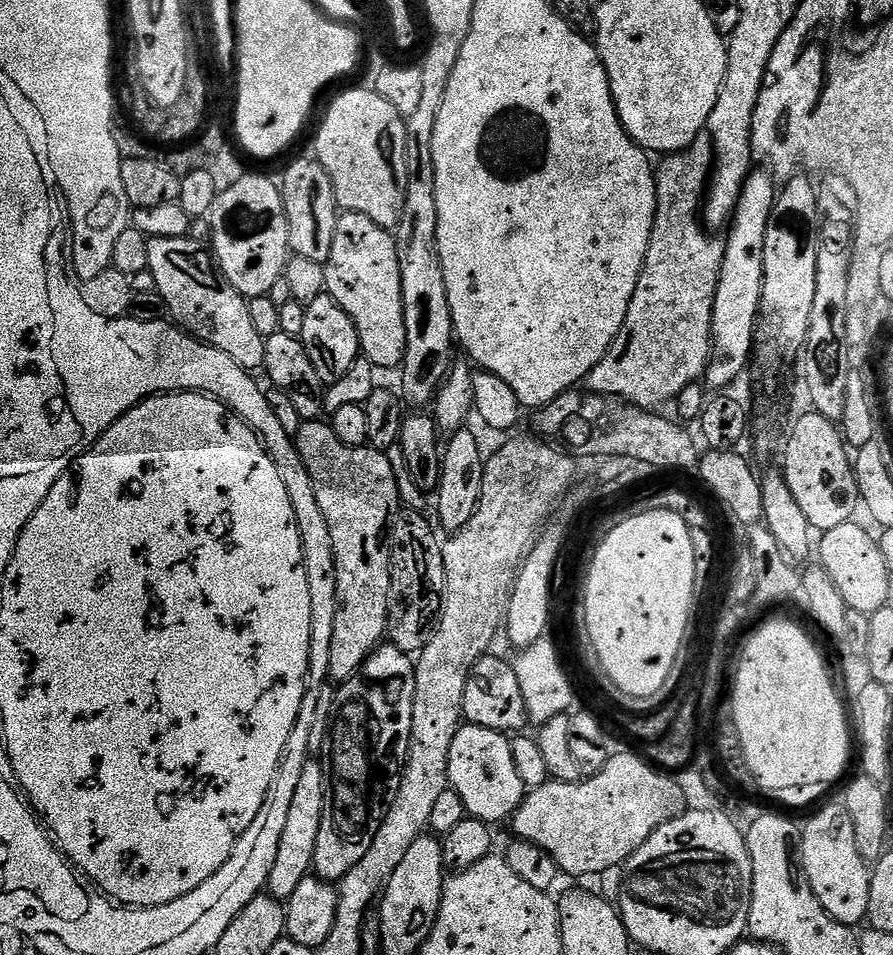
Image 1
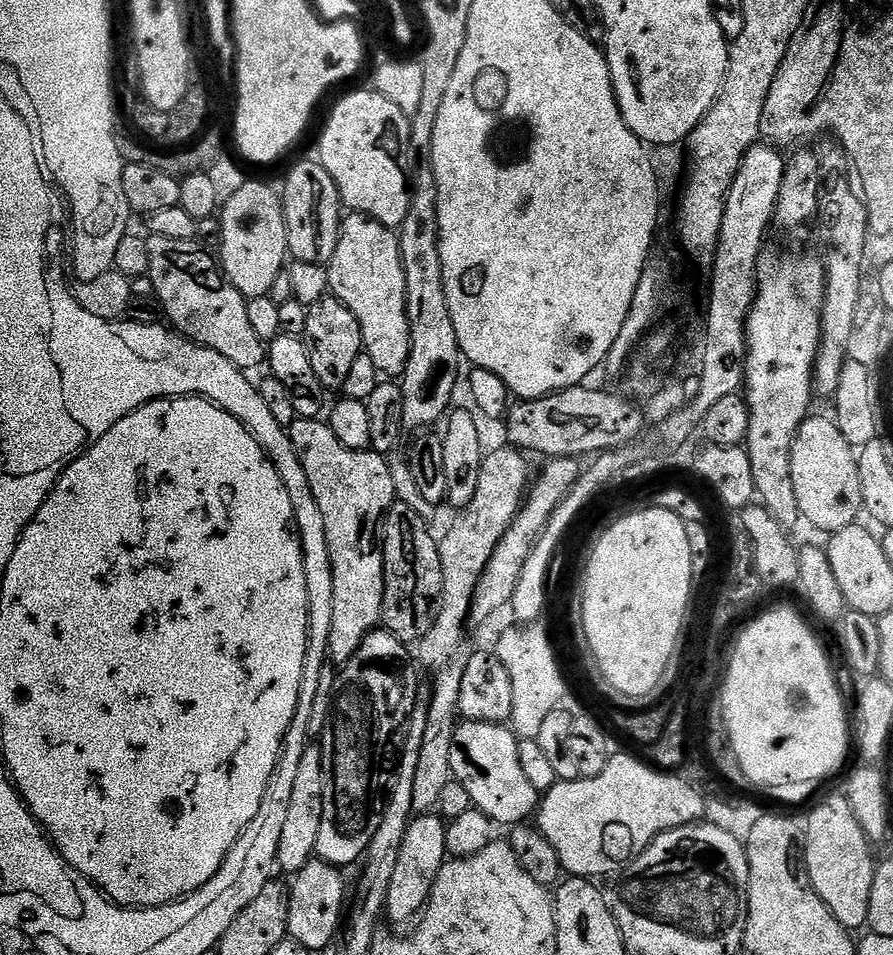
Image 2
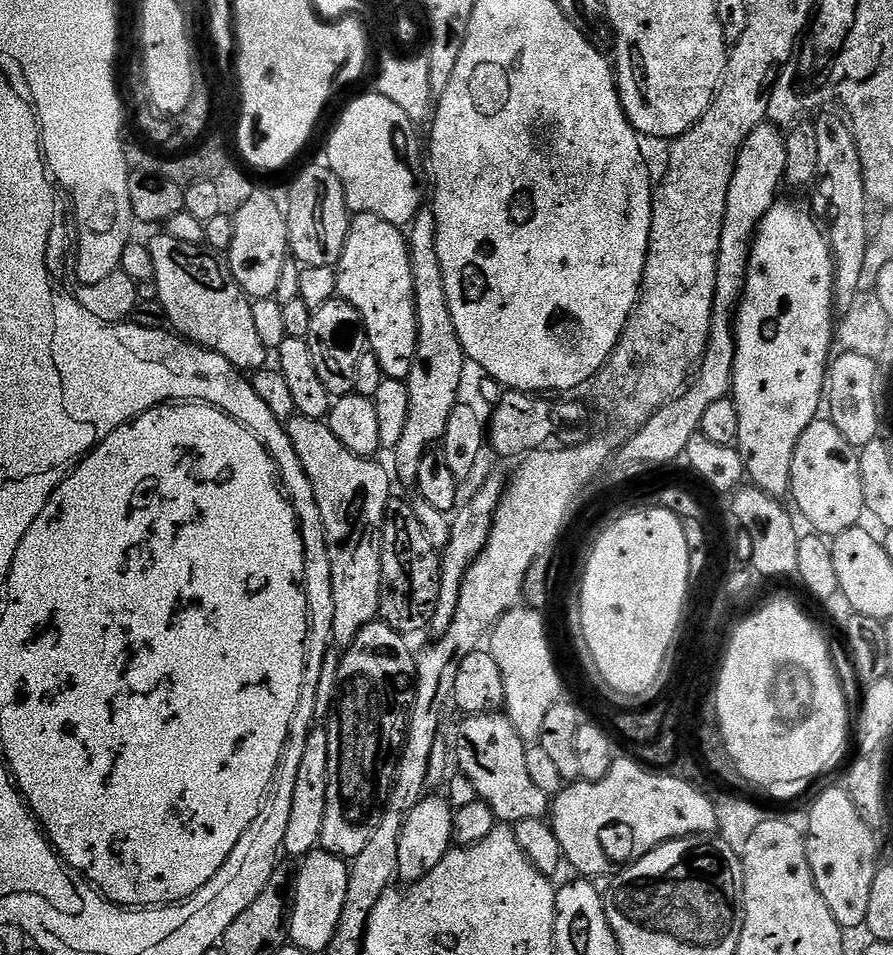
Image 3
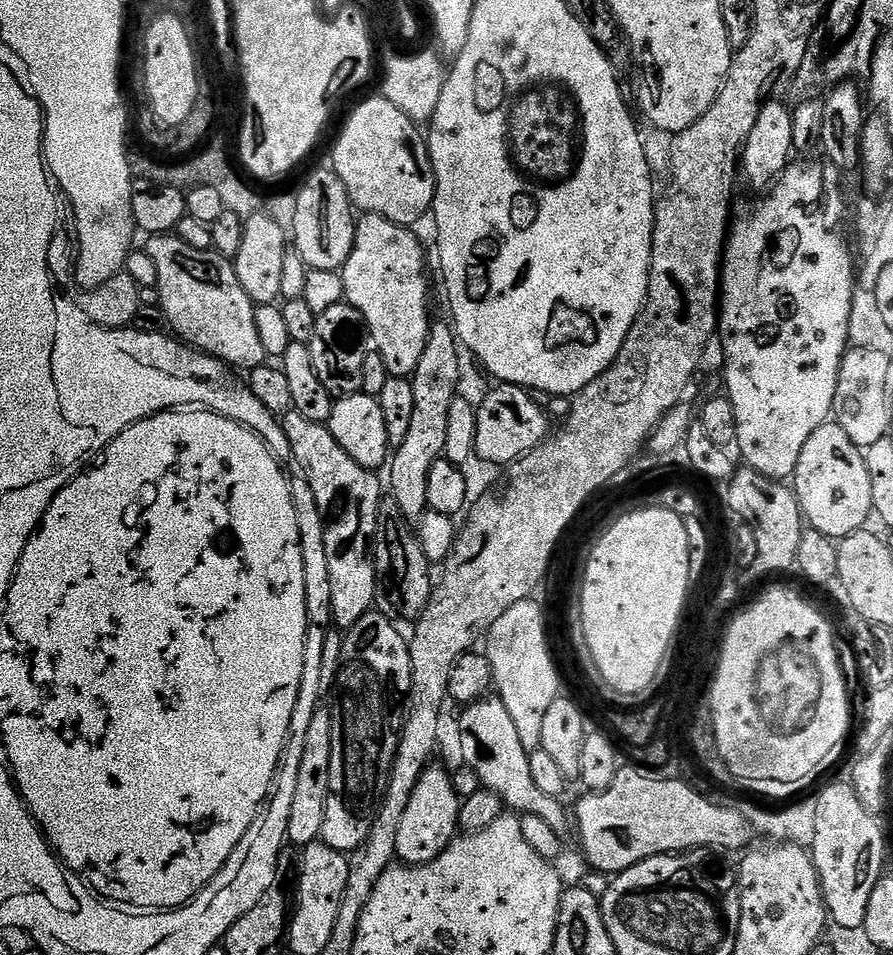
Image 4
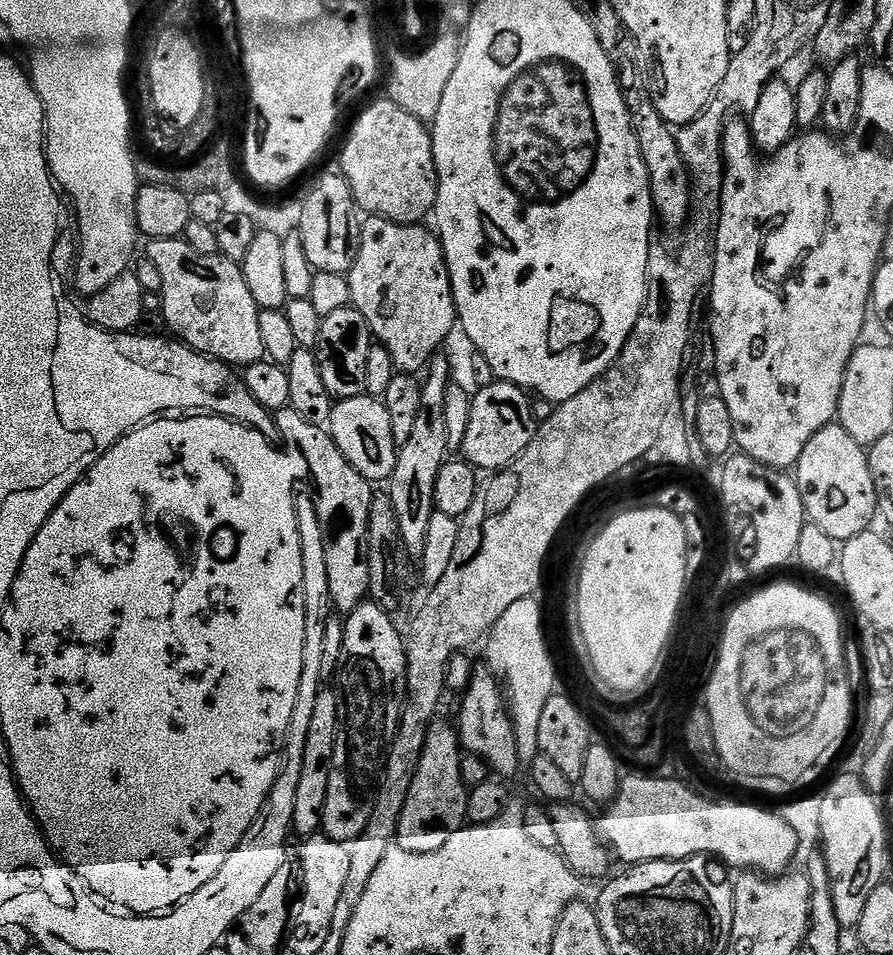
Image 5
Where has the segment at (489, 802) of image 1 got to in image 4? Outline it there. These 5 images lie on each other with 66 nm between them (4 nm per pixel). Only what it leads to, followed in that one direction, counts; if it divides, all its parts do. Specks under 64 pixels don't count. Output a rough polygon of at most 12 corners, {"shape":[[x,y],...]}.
{"shape":[[496,694],[460,716],[460,756],[505,809],[562,841],[561,801],[530,778],[529,753]]}

